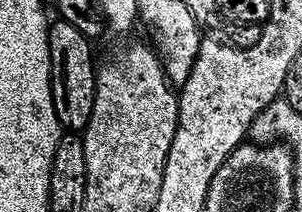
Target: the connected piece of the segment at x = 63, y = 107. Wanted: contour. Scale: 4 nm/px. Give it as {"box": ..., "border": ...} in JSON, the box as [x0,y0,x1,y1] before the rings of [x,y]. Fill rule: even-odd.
{"box":[50,20,99,134],"border":[[[59,20],[50,30],[50,60],[54,62],[54,102],[58,108],[58,118],[63,130],[81,134],[90,126],[97,99],[97,79],[99,66],[94,63],[94,49],[87,34]]]}

